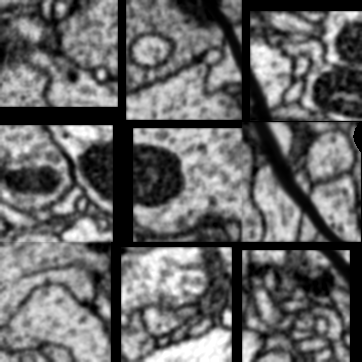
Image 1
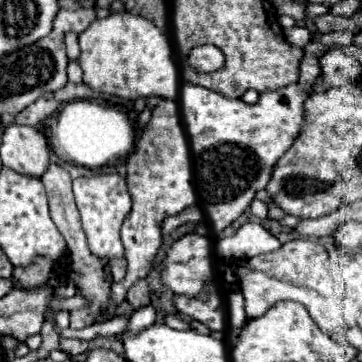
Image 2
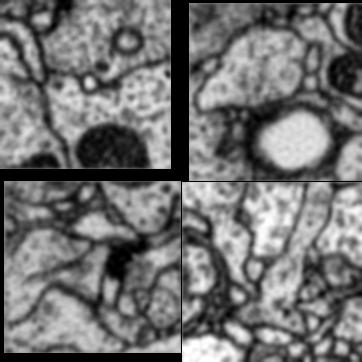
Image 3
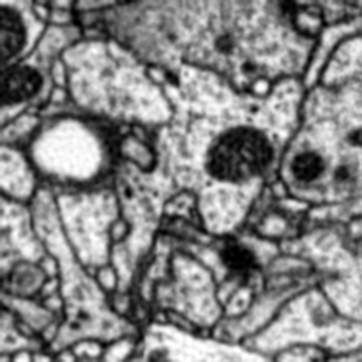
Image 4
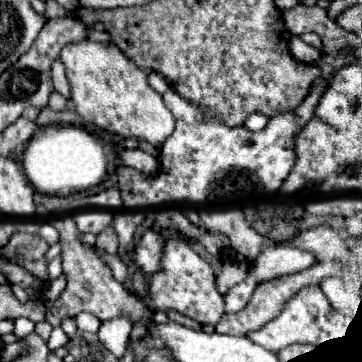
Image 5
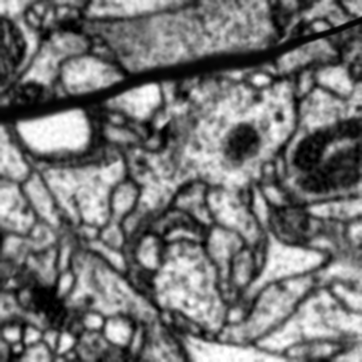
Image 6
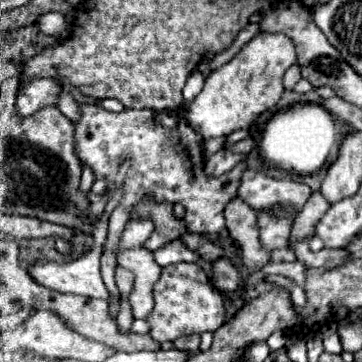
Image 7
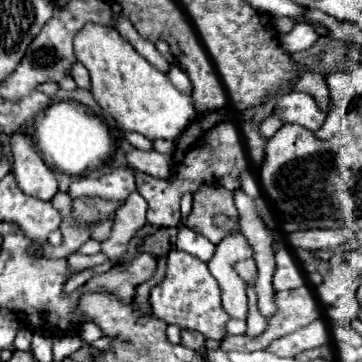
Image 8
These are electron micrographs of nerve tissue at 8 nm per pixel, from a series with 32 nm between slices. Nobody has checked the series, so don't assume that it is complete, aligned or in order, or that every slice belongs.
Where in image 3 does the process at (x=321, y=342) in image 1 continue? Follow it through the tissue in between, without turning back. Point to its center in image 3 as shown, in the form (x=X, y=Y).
(x=295, y=351)

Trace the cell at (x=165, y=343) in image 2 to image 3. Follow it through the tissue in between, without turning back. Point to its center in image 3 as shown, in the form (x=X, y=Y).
(x=213, y=356)

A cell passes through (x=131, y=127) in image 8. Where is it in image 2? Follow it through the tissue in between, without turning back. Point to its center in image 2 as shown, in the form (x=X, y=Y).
(x=125, y=54)

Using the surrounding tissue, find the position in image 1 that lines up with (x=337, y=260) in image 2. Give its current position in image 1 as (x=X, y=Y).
(x=3, y=249)

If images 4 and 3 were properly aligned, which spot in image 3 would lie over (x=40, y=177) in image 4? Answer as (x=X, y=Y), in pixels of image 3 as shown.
(x=328, y=167)

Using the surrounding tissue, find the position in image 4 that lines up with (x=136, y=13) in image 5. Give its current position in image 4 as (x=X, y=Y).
(x=136, y=10)

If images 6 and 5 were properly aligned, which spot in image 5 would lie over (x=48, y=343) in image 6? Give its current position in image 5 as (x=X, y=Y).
(x=41, y=336)

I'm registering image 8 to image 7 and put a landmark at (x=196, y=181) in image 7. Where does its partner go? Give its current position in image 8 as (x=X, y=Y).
(x=173, y=177)

